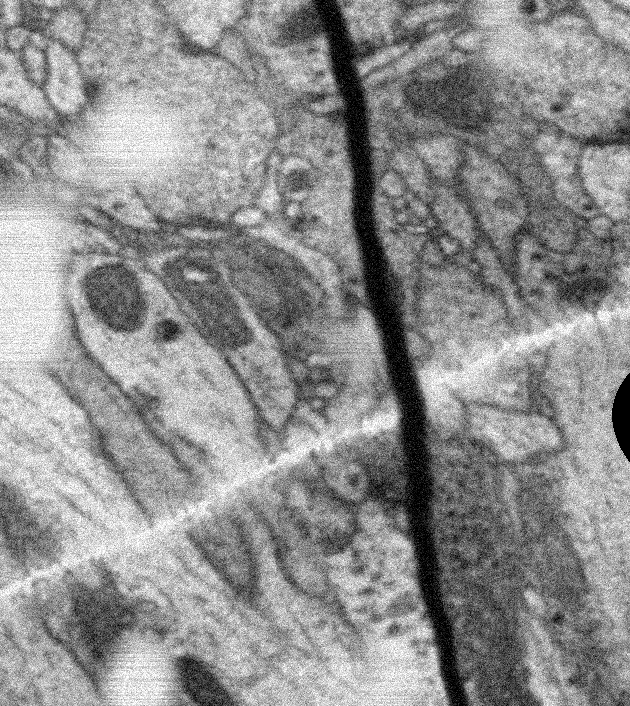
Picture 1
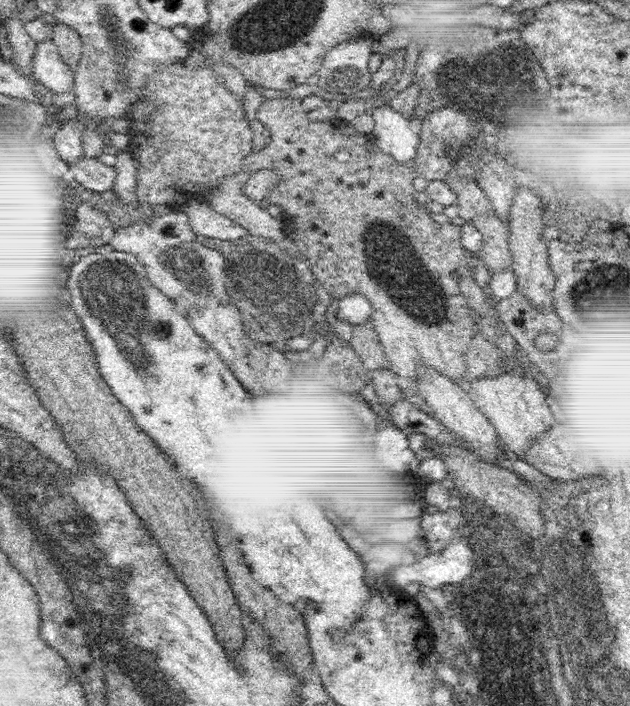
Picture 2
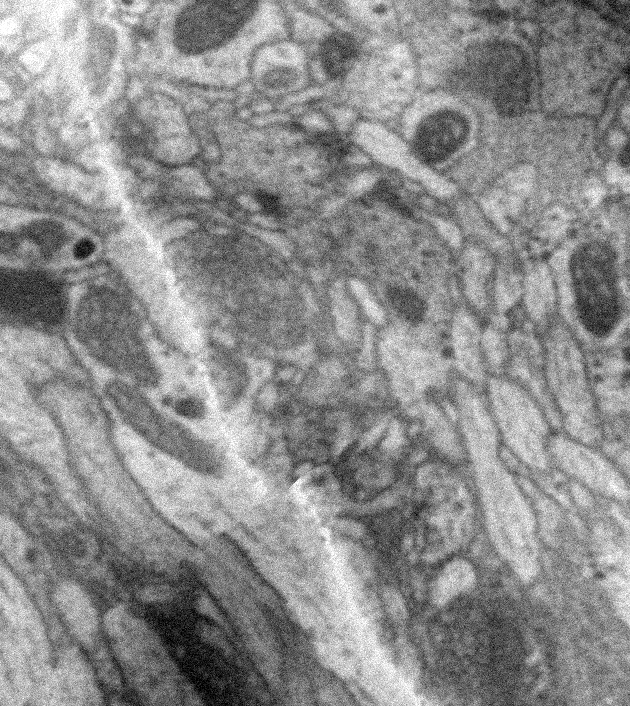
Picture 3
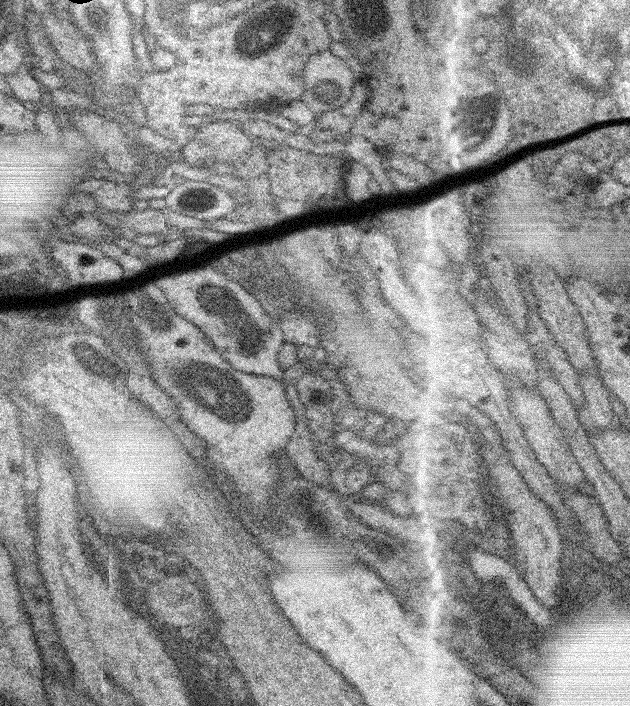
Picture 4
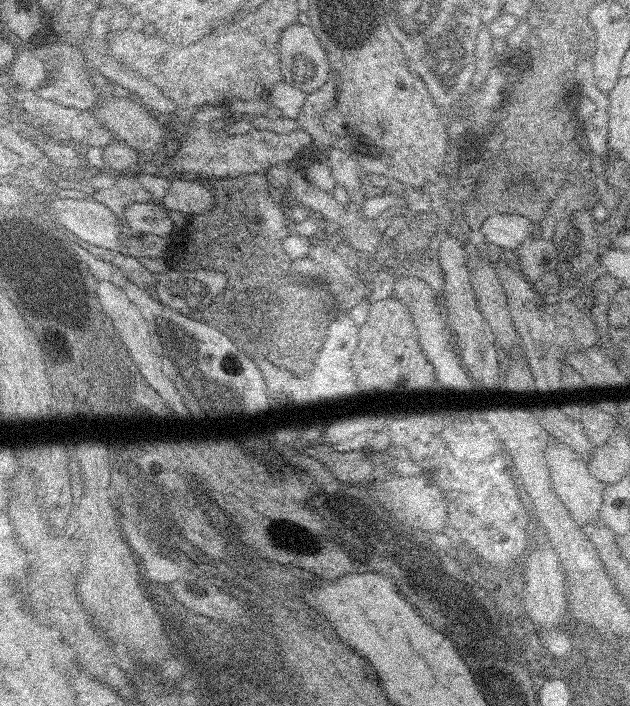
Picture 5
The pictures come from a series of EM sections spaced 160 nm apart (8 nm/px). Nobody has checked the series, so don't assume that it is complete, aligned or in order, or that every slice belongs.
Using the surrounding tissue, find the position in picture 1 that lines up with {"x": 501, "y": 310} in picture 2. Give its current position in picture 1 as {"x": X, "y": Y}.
{"x": 467, "y": 319}

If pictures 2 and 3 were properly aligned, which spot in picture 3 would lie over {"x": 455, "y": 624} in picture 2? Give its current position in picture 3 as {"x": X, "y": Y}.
{"x": 454, "y": 636}

